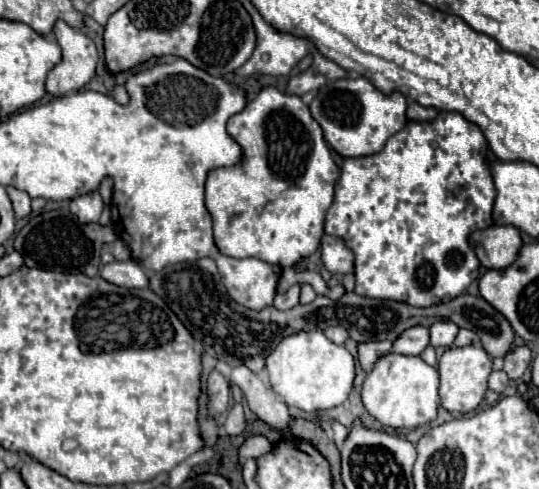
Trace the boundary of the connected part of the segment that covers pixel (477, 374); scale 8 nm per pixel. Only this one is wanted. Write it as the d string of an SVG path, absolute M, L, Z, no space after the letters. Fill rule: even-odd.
M451 347L443 353L437 365L441 383L439 383L439 401L451 413L469 413L479 407L487 391L487 379L493 371L491 357L483 347Z

